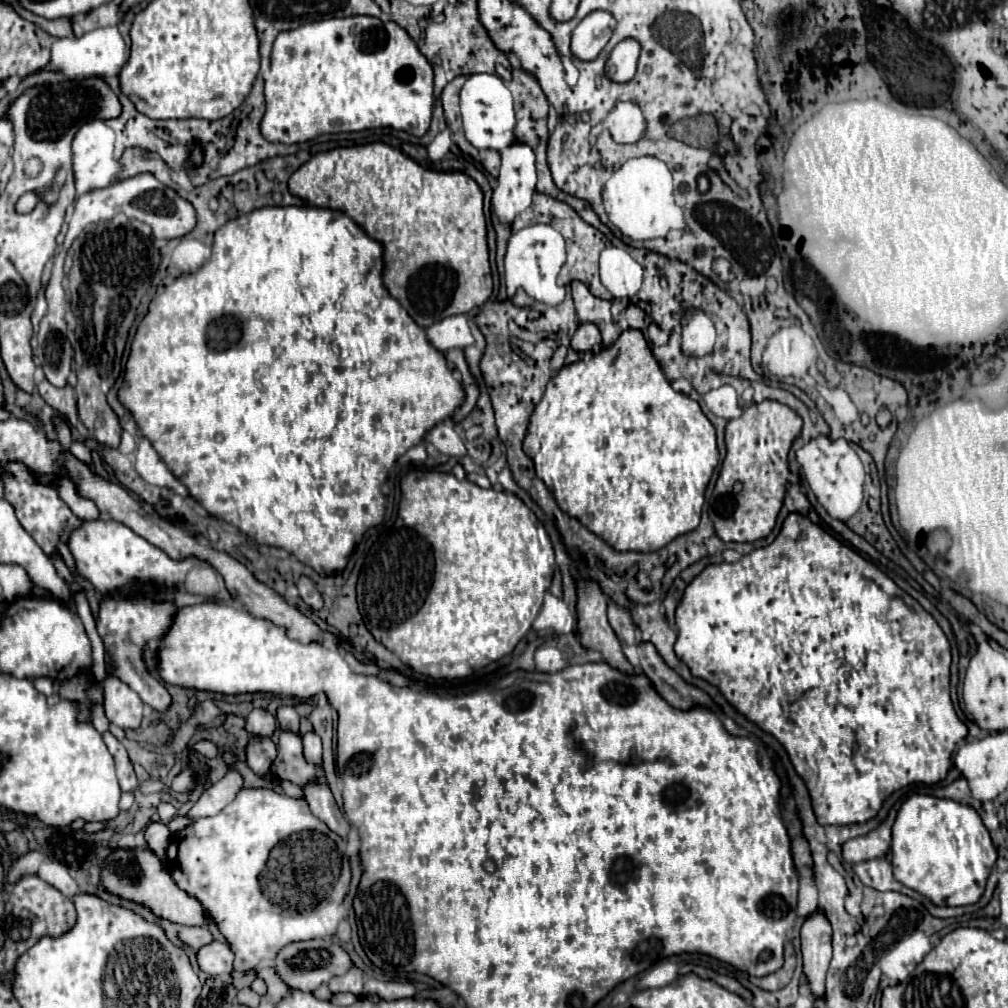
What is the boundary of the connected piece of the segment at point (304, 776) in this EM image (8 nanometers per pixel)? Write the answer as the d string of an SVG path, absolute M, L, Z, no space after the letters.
M283 730L279 736L277 750L279 754L277 760L273 762L273 770L279 774L279 778L289 780L297 786L307 786L319 778L317 766L309 762L303 754L303 744L299 734L291 730Z

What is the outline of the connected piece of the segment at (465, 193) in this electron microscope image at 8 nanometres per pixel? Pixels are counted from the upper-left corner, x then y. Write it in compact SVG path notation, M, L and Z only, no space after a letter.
M373 142L373 144L365 144L365 146L353 146L353 148L335 148L329 152L321 152L315 154L309 162L305 162L297 172L293 172L293 176L289 178L289 192L293 196L303 198L307 204L311 206L319 206L319 208L329 208L329 210L341 210L345 212L349 218L353 218L371 238L379 240L385 248L385 272L383 272L383 282L387 286L387 290L391 292L393 298L397 298L401 302L401 306L409 312L409 316L421 326L421 328L429 328L433 322L441 322L447 316L455 316L455 314L469 314L473 308L485 304L493 292L493 278L491 278L491 266L489 266L489 246L487 246L487 222L485 222L485 214L483 214L483 192L477 186L477 182L463 174L463 172L435 172L435 170L427 170L423 166L419 166L415 160L411 160L409 156L405 156L401 150L381 144L381 142Z

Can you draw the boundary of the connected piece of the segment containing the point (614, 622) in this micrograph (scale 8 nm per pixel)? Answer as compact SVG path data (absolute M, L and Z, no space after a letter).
M609 602L607 608L607 616L609 616L609 624L613 628L613 632L617 634L617 638L625 640L627 644L635 644L635 622L631 618L631 612L623 606L617 606L615 602Z

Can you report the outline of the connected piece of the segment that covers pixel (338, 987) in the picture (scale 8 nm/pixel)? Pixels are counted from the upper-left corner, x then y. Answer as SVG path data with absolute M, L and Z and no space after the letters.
M351 968L347 974L335 976L329 982L329 990L333 994L337 994L337 992L353 992L353 994L361 996L361 990L363 990L363 972L359 968Z

